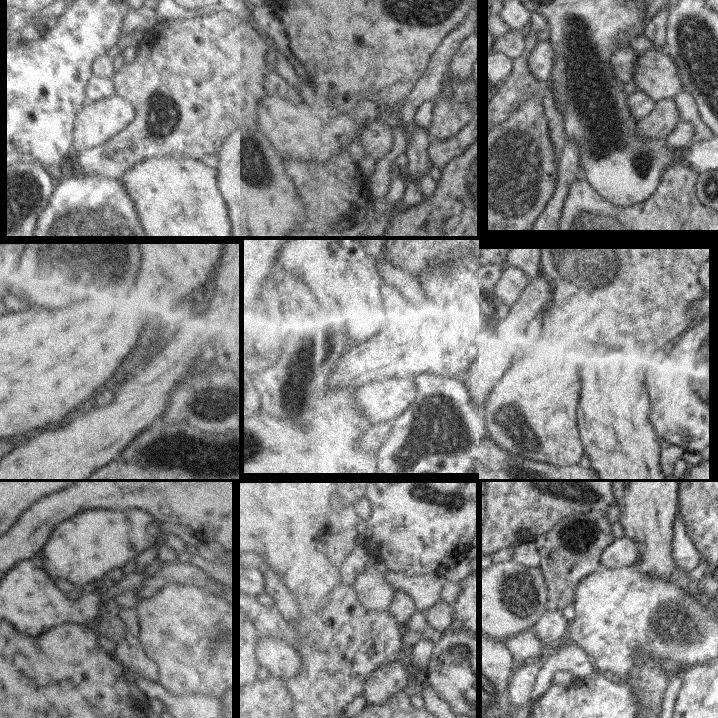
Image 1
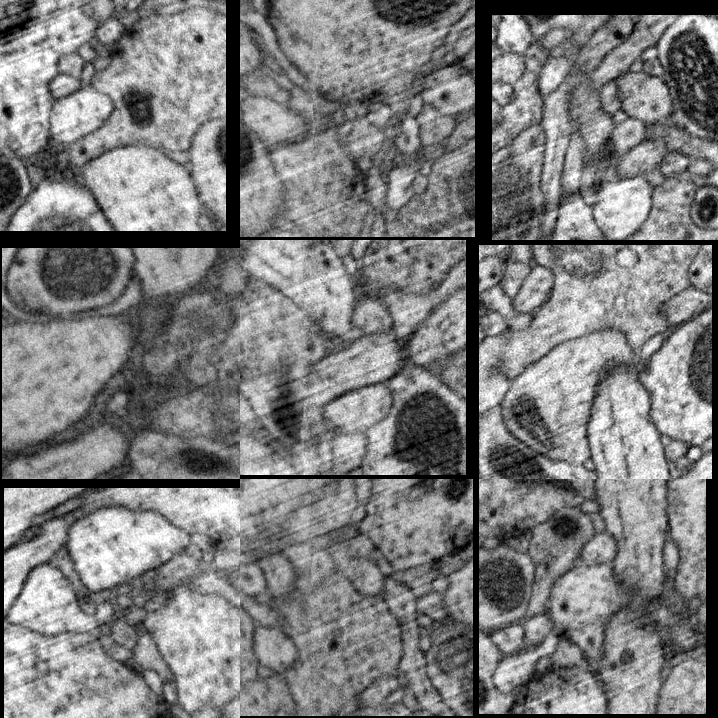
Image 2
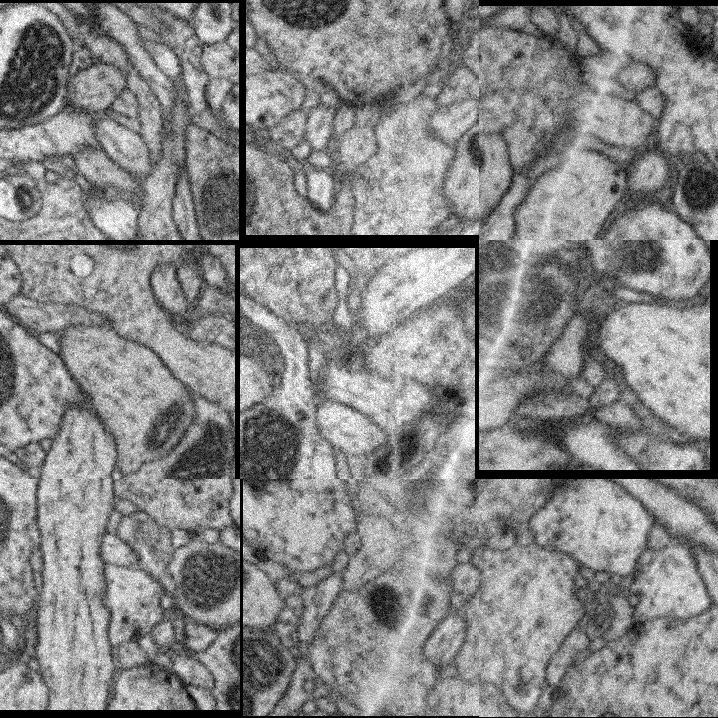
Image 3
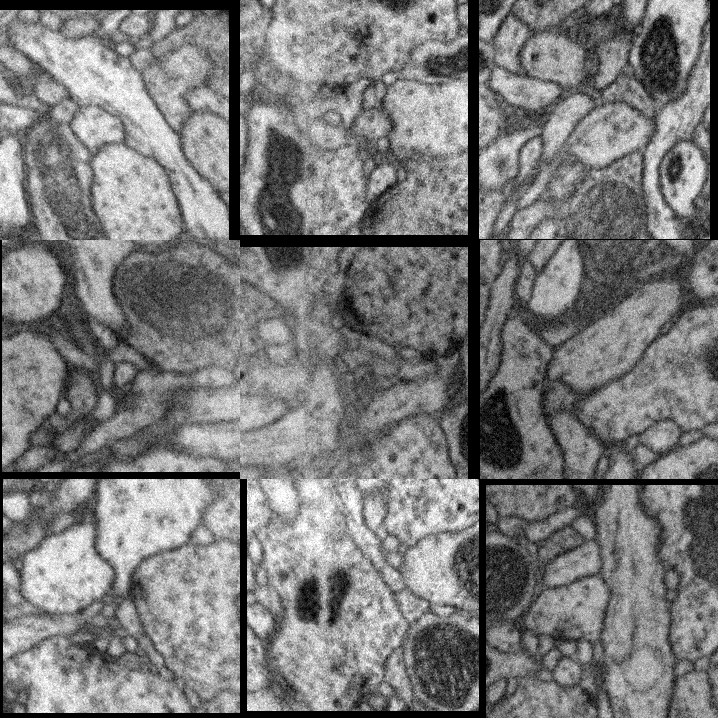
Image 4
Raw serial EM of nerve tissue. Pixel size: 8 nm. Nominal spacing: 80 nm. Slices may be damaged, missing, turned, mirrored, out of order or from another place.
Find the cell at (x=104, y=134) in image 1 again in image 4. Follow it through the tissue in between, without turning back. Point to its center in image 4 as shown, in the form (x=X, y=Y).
(x=91, y=126)

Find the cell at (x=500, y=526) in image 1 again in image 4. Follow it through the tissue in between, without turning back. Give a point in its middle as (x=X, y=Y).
(x=516, y=464)

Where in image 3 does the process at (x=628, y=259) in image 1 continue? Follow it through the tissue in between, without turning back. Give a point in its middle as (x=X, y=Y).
(x=119, y=288)

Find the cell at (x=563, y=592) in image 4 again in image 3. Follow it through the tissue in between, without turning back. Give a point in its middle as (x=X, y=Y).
(x=133, y=598)

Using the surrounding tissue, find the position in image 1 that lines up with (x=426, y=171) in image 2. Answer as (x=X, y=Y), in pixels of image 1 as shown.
(x=433, y=171)

